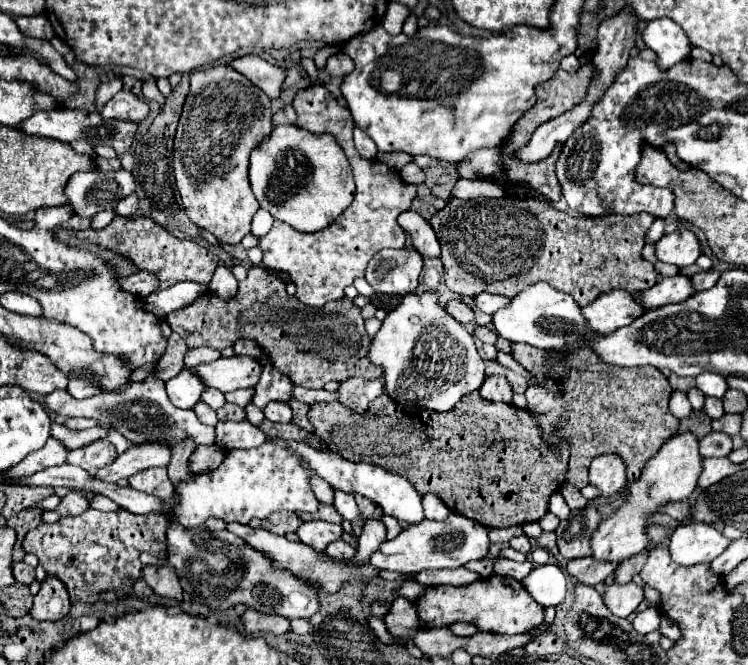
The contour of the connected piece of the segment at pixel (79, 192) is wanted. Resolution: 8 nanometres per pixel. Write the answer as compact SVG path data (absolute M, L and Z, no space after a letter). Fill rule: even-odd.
M100 171L76 173L68 181L64 193L68 203L80 217L94 217L100 211L114 209L116 203L134 193L134 177L130 171Z

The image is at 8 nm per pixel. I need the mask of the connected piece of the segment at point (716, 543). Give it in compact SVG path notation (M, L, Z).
M688 521L674 529L668 549L678 565L696 565L712 563L728 545L730 541L714 525Z

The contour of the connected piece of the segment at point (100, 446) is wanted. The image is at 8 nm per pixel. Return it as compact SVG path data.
M100 439L100 441L94 441L94 443L86 445L86 447L68 451L66 463L78 465L92 475L92 473L96 473L96 469L110 465L114 459L116 459L114 445L108 439Z

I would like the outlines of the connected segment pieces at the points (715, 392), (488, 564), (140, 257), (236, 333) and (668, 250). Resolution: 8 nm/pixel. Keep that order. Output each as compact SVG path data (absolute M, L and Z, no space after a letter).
M704 371L696 377L696 387L700 387L700 391L704 391L708 397L722 397L728 389L726 378L723 375L712 371Z
M484 558L482 560L474 560L465 564L465 568L468 570L477 572L481 578L490 577L494 575L493 571L494 559Z
M114 217L112 223L102 231L86 229L86 231L74 231L74 235L78 239L94 241L96 245L100 245L108 251L128 257L138 271L154 273L160 281L158 289L168 289L178 281L196 281L196 283L206 285L206 283L210 283L214 269L218 267L218 257L212 251L208 251L206 247L202 247L196 241L178 239L178 237L170 235L164 227L160 227L156 221L152 221L148 217L136 217L136 219Z
M262 267L248 269L248 279L240 283L234 299L224 301L206 293L192 305L168 313L166 321L190 349L206 345L222 351L238 339L252 339L270 355L272 365L280 373L306 389L322 389L328 381L344 381L348 377L370 381L382 375L382 369L368 361L370 337L364 331L360 309L348 297L326 303L320 309L312 307L310 313L308 305L288 295L284 281Z
M676 229L668 235L664 235L658 243L656 243L656 257L658 261L664 263L672 263L676 267L688 267L692 265L700 255L700 243L696 239L696 235L688 229Z

